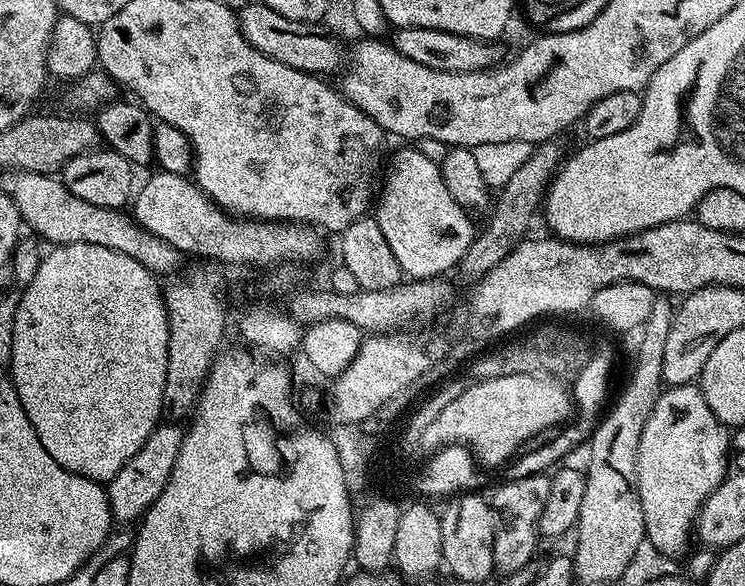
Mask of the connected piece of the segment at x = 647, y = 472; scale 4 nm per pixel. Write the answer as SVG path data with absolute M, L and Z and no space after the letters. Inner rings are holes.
M695 383L665 387L638 442L638 490L647 543L664 556L683 557L705 498L729 472L729 429L706 406L699 387Z

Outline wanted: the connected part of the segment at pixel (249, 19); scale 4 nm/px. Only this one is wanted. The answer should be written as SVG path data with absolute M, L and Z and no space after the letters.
M251 2L238 12L240 29L254 46L266 58L274 58L274 62L282 62L282 66L290 66L294 70L311 72L313 74L339 73L346 64L346 48L343 48L323 27L323 23L307 24L294 22L294 18L282 18L278 10L270 10L263 2Z

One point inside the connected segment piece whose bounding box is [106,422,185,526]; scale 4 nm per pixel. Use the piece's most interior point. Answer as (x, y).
(134, 489)

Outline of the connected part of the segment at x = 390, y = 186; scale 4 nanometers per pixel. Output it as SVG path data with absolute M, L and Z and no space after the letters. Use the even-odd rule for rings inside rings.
M404 146L408 148L400 149L390 160L387 161L382 184L382 192L378 194L374 215L376 221L385 235L386 242L390 245L390 250L394 253L394 258L398 259L401 271L411 279L435 279L445 275L451 267L457 267L469 249L470 242L476 237L476 225L468 210L462 208L454 198L450 197L450 192L442 182L439 165L430 160L417 147Z

